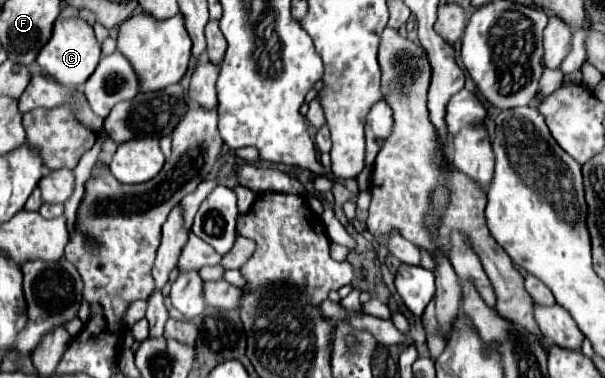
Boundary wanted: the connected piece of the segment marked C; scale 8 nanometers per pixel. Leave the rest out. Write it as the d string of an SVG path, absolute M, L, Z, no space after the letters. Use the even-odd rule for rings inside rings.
M73 17L73 19L55 21L51 39L37 55L37 65L43 69L43 75L51 77L53 81L57 81L61 85L69 85L69 87L79 87L95 71L99 59L101 59L101 47L93 35L93 27L87 25L79 17Z

